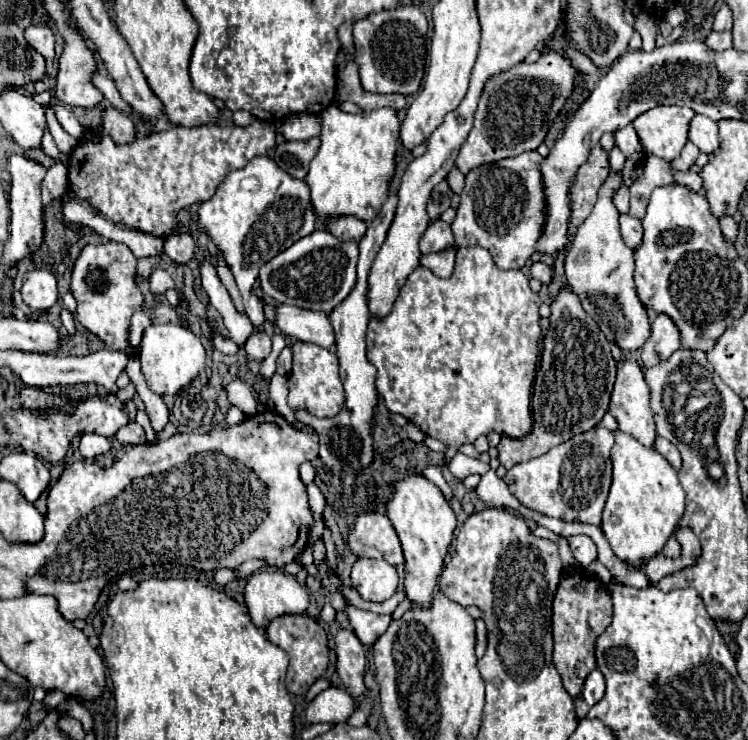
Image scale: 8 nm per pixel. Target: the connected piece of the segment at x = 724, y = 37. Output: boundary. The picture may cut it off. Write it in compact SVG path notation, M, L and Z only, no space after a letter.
M710 32L710 36L706 38L706 44L708 44L712 50L732 48L732 34L730 34L730 32Z

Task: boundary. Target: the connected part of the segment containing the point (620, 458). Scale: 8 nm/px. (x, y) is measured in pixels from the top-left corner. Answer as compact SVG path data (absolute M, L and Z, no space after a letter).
M616 430L616 444L612 448L612 488L606 500L606 508L602 514L602 532L618 560L624 564L632 564L634 568L642 570L652 558L660 556L668 538L676 532L678 522L684 512L684 490L678 482L676 470L666 462L664 456L660 456L656 450L644 448L638 440L632 436Z

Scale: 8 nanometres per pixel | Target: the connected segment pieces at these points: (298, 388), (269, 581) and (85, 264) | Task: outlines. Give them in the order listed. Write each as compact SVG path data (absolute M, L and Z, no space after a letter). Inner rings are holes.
M296 342L292 346L292 352L294 352L294 362L292 362L292 372L288 376L290 408L294 412L302 408L318 418L336 416L344 406L344 388L338 376L338 356L322 346L314 346L308 342Z
M260 570L254 572L244 586L244 604L254 626L266 628L276 616L282 614L304 614L308 608L308 592L298 584L294 576L288 576L278 570Z
M106 242L100 246L84 246L80 256L74 262L72 268L72 280L70 280L70 292L78 302L78 310L76 310L76 318L82 322L84 328L88 328L92 334L96 334L108 348L112 350L120 350L120 352L130 352L130 342L128 342L128 334L130 334L130 318L136 310L144 310L148 312L152 324L180 324L184 326L184 316L182 312L178 312L176 308L172 308L170 304L162 304L160 300L154 302L154 306L146 306L146 298L142 294L142 290L138 288L138 284L134 282L134 272L136 272L136 258L130 252L130 248L122 242ZM90 266L98 266L104 270L106 278L106 290L104 292L96 292L90 284L88 284L88 270Z

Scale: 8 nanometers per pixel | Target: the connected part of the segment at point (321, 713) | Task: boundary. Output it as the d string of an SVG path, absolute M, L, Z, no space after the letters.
M330 686L322 694L318 694L308 710L306 710L306 720L312 724L318 722L328 722L328 724L338 724L346 722L354 712L354 700L344 688Z

